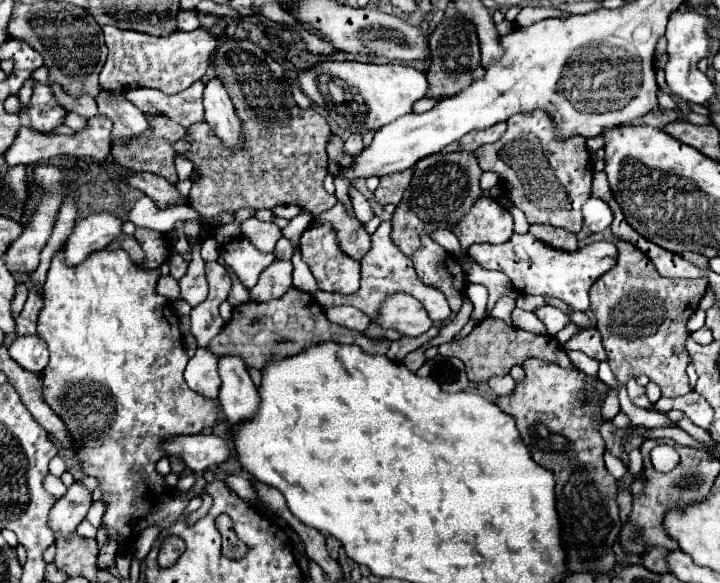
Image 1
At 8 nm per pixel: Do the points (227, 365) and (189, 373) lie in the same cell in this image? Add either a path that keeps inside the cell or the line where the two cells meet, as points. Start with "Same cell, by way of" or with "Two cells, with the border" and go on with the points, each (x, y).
Two cells, with the border (218, 397), (219, 389), (221, 386), (221, 378), (218, 374), (217, 367), (219, 357)

